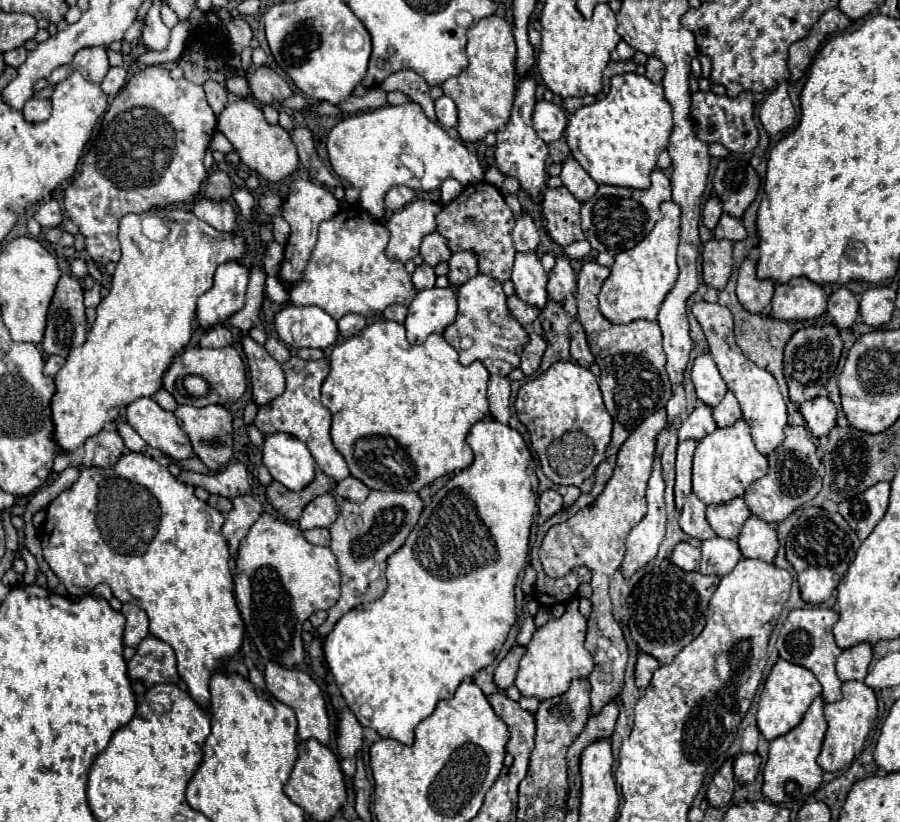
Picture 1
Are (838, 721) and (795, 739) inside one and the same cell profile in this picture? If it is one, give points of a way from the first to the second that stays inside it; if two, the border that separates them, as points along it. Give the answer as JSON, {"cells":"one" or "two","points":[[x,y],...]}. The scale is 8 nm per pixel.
{"cells":"two","points":[[824,772],[819,767],[817,759],[819,758],[825,733],[828,729],[828,723],[825,719],[826,704]]}

